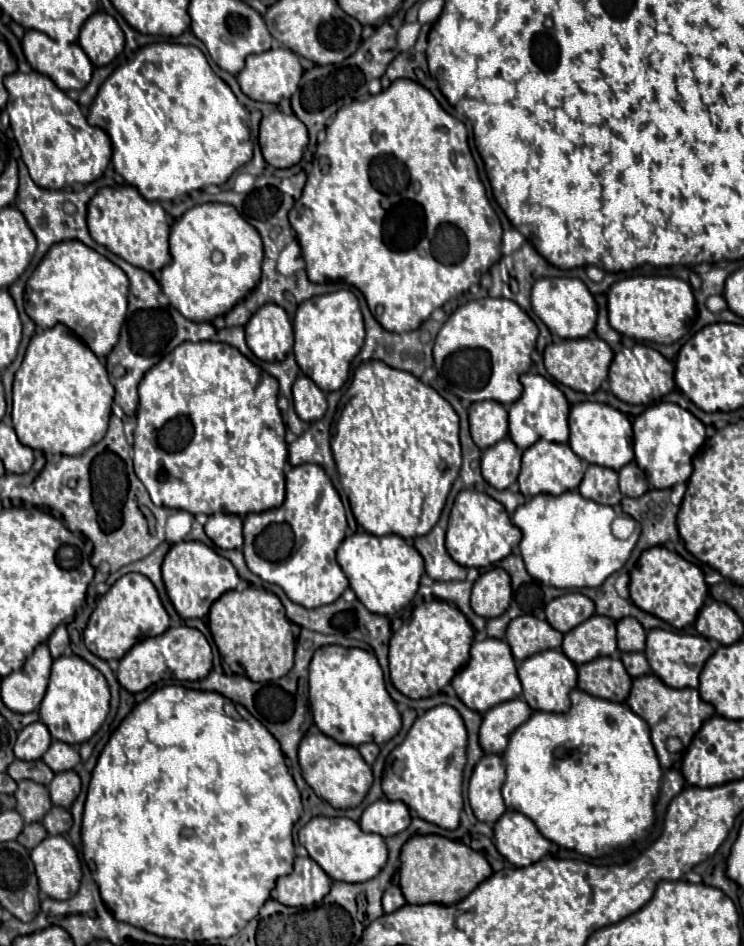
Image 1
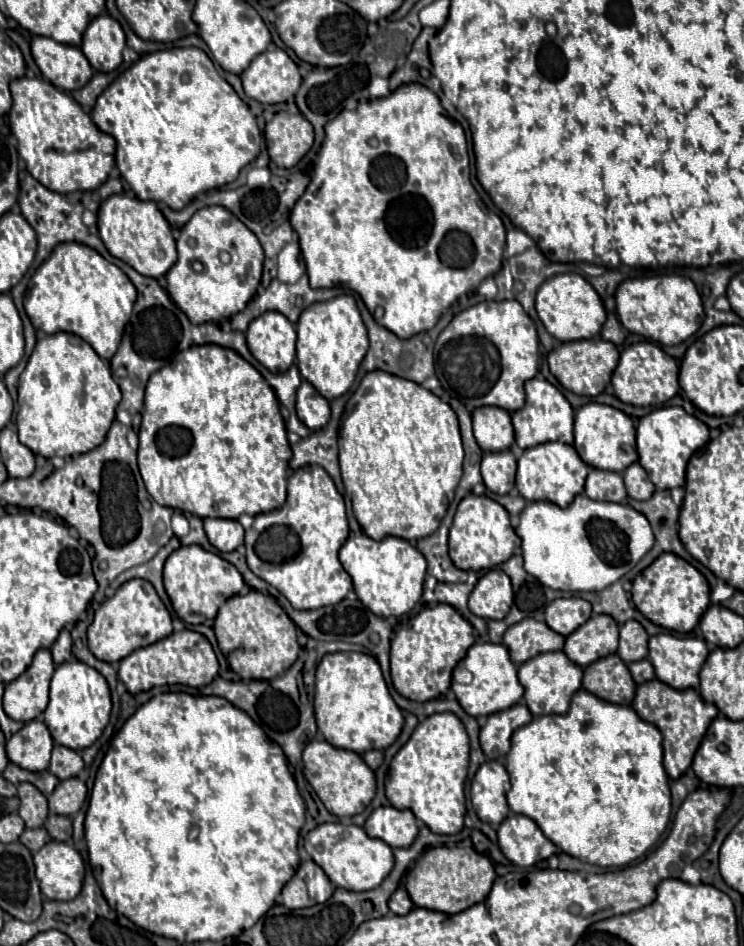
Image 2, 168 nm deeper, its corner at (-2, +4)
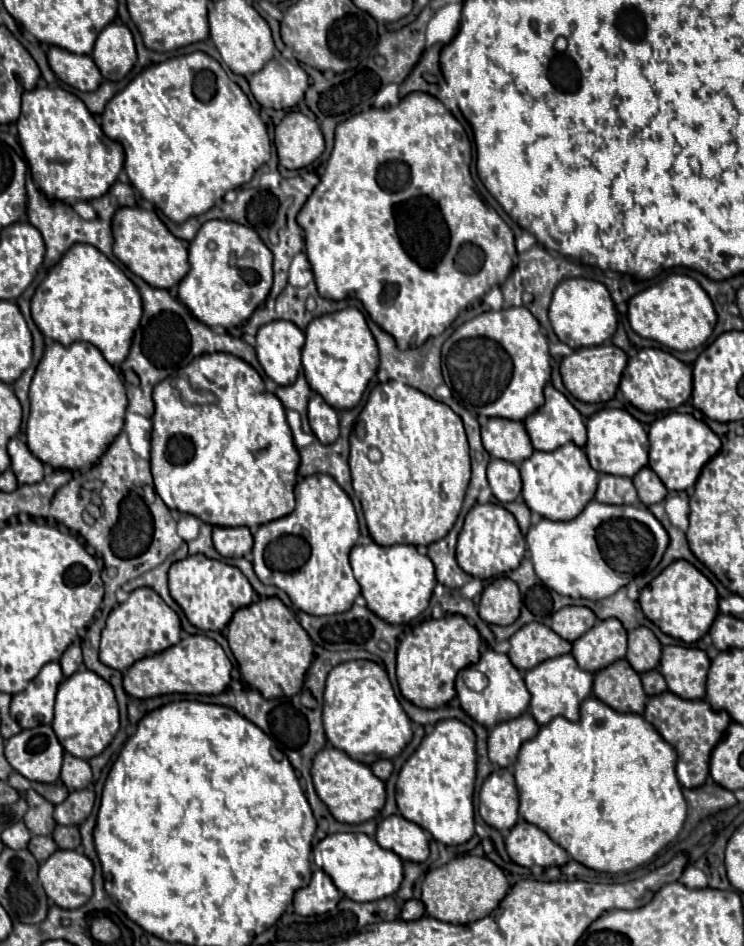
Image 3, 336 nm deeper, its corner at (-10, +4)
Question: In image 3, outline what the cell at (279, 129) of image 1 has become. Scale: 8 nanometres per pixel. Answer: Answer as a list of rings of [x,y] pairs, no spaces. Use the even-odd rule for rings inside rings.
[[[288,112],[274,130],[278,160],[286,168],[304,168],[324,152],[324,138],[314,118]]]

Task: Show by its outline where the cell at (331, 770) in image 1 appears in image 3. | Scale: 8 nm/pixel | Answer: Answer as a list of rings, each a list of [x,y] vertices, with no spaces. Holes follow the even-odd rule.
[[[332,746],[322,748],[314,756],[312,780],[314,780],[320,800],[330,808],[332,816],[338,822],[348,822],[348,824],[366,822],[366,820],[374,818],[386,802],[384,782],[378,776],[374,776],[366,764],[352,760],[350,756],[346,756],[346,752],[332,748]]]

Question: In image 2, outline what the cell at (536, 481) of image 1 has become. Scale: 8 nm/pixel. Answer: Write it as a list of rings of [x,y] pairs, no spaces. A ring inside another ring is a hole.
[[[546,442],[524,450],[524,454],[518,458],[516,488],[528,502],[546,500],[560,508],[566,508],[574,500],[574,496],[584,492],[584,480],[588,476],[588,470],[590,468],[580,460],[574,446],[562,442]]]

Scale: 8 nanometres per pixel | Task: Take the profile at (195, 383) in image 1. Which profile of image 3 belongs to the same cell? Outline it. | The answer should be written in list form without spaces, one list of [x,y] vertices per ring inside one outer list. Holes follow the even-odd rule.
[[[214,352],[214,354],[202,354],[198,358],[194,358],[188,366],[182,368],[180,376],[188,378],[188,384],[194,392],[198,394],[210,394],[212,400],[210,402],[188,402],[184,400],[182,392],[176,388],[176,382],[174,378],[166,378],[162,382],[158,382],[154,386],[154,406],[156,406],[156,412],[152,416],[152,456],[150,456],[150,466],[152,466],[152,476],[154,476],[154,486],[156,486],[156,494],[164,500],[164,504],[168,508],[174,508],[178,512],[186,512],[186,514],[192,514],[196,518],[200,518],[202,522],[206,524],[212,524],[212,526],[258,526],[258,524],[264,524],[264,522],[270,522],[270,520],[276,520],[276,518],[282,518],[286,514],[290,514],[296,506],[296,499],[294,495],[294,488],[298,478],[298,464],[300,464],[300,456],[298,456],[298,450],[294,446],[294,440],[292,440],[292,432],[290,432],[290,426],[286,422],[286,414],[284,414],[284,408],[282,408],[282,402],[278,400],[278,396],[274,396],[272,392],[266,390],[264,386],[264,380],[262,376],[250,366],[246,364],[242,358],[238,356],[230,356],[226,352]]]

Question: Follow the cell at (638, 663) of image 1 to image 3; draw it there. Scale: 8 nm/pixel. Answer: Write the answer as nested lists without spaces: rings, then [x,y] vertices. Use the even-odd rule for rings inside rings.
[[[658,670],[644,672],[642,674],[642,686],[646,688],[648,696],[654,696],[654,694],[660,694],[660,692],[666,690],[666,682],[664,682],[664,678],[662,678],[662,674]]]

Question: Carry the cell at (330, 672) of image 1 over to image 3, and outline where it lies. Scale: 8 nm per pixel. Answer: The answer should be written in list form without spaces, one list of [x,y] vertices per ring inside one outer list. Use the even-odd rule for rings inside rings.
[[[348,660],[330,670],[322,719],[328,742],[368,766],[380,758],[394,758],[412,740],[412,722],[402,712],[386,670],[370,660]]]

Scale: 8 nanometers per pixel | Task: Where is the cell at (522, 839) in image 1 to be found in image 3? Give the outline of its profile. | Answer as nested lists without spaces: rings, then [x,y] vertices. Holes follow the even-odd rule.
[[[520,818],[506,836],[506,852],[520,866],[564,866],[568,854],[538,826]]]

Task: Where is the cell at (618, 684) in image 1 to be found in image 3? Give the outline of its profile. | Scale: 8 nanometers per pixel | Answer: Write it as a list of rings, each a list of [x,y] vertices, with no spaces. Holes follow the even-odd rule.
[[[616,660],[614,664],[598,670],[594,674],[592,694],[618,712],[636,714],[644,712],[648,700],[638,672],[626,660]]]

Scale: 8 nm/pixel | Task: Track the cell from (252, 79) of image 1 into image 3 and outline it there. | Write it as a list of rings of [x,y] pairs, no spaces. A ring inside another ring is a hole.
[[[272,58],[260,72],[250,76],[250,90],[260,106],[288,110],[294,108],[308,88],[308,74],[300,64],[286,58]]]

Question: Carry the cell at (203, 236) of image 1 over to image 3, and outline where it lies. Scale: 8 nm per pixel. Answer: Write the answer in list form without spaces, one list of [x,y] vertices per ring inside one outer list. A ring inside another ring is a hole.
[[[206,220],[190,242],[188,254],[190,272],[178,284],[178,298],[206,326],[244,324],[272,288],[272,252],[254,228],[232,220]]]

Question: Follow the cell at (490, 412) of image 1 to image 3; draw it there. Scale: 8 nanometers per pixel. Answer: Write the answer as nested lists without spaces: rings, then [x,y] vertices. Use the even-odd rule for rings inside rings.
[[[488,418],[482,426],[482,444],[490,456],[514,464],[524,462],[534,452],[522,422],[506,418]]]

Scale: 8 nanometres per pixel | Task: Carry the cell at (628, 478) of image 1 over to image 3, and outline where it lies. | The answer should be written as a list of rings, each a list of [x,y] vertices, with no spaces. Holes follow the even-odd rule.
[[[644,466],[634,478],[632,478],[636,490],[638,490],[638,498],[642,504],[650,506],[650,504],[656,504],[656,502],[662,502],[668,494],[666,486],[662,484],[662,480],[648,468]]]

